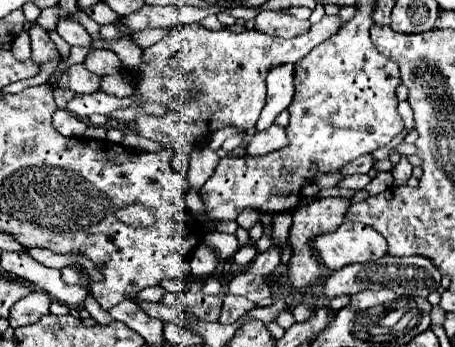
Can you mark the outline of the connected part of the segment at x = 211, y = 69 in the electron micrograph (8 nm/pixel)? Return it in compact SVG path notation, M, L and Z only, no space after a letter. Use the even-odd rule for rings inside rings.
M324 17L320 23L312 25L308 33L292 39L270 37L256 29L242 33L230 29L208 31L200 23L174 27L158 43L144 49L142 63L134 71L136 85L132 95L140 97L134 107L142 107L148 101L166 107L166 113L160 117L138 117L138 135L158 141L164 149L190 157L190 153L218 129L252 129L266 103L268 71L276 65L298 63L316 45L332 37L340 25L340 17Z

